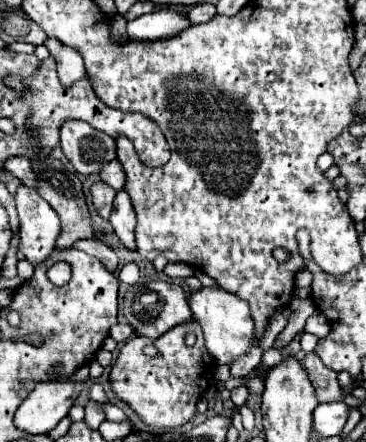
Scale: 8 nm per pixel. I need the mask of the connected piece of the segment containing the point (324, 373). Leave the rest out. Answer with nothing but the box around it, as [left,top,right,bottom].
[303,351,345,403]

